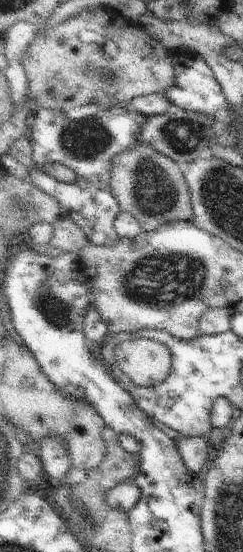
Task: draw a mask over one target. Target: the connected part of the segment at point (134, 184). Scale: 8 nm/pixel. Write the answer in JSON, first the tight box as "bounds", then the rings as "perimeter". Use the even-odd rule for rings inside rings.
{"bounds":[111,143,195,231],"perimeter":[[[139,143],[137,147],[120,153],[114,161],[111,187],[113,193],[120,199],[123,212],[131,212],[143,226],[144,231],[159,229],[169,222],[194,220],[195,210],[192,200],[192,191],[186,177],[186,167],[172,157],[161,153],[153,144]]]}

